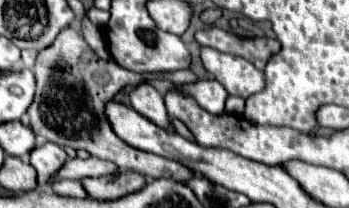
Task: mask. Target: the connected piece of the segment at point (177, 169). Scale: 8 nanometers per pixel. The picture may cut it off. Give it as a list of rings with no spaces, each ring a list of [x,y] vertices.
[[[69,27],[67,31],[61,31],[55,39],[55,43],[47,49],[43,49],[35,63],[37,69],[37,93],[35,101],[27,109],[29,125],[35,131],[35,135],[43,137],[45,141],[51,141],[59,147],[73,147],[73,149],[85,149],[93,157],[113,161],[119,165],[119,169],[131,169],[149,177],[167,177],[175,181],[189,181],[195,177],[195,173],[171,159],[139,151],[135,147],[129,147],[123,143],[109,127],[107,117],[103,115],[103,103],[111,99],[119,89],[125,85],[139,85],[145,79],[164,79],[175,84],[194,83],[197,76],[190,71],[178,70],[163,73],[133,73],[117,65],[115,61],[103,61],[99,59],[89,45],[85,43],[79,29]]]

